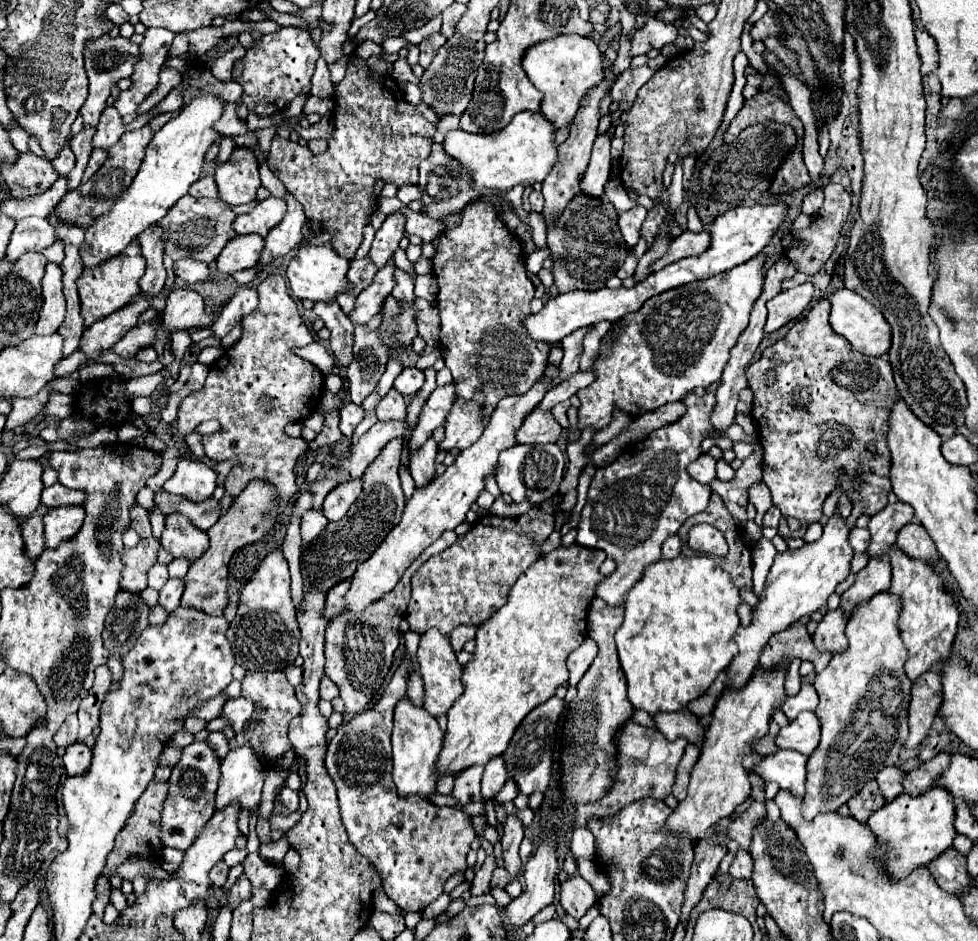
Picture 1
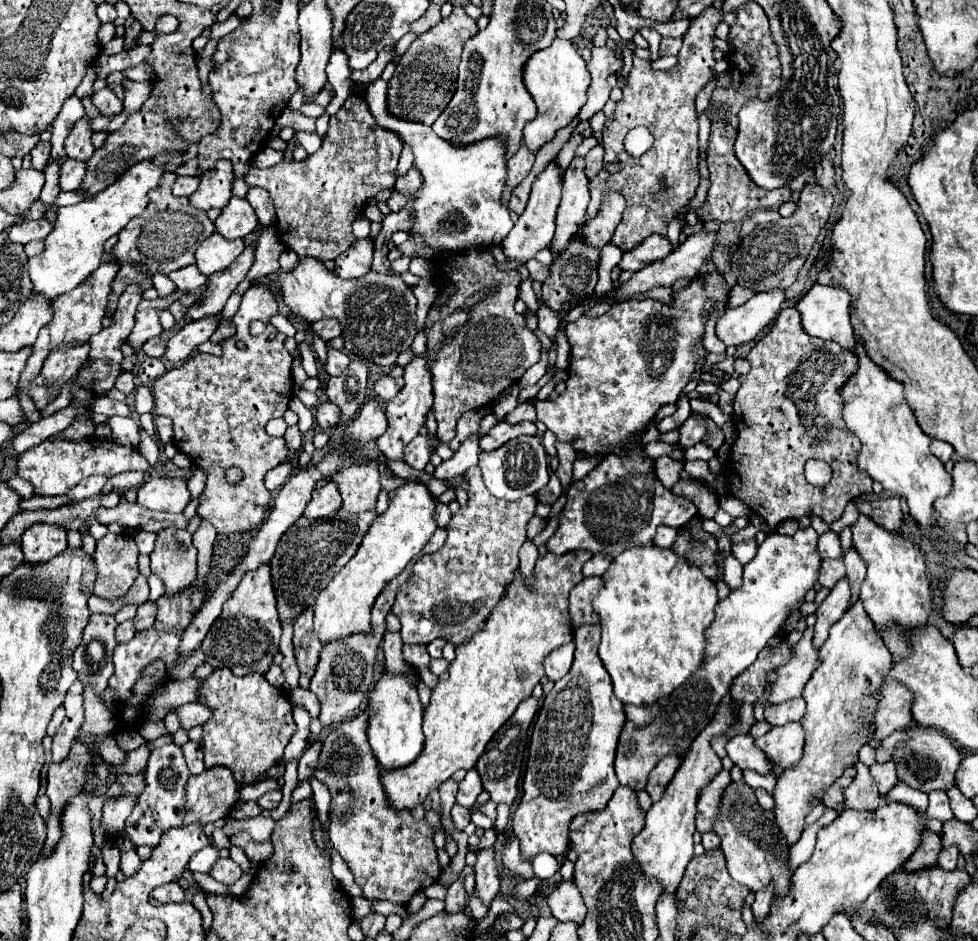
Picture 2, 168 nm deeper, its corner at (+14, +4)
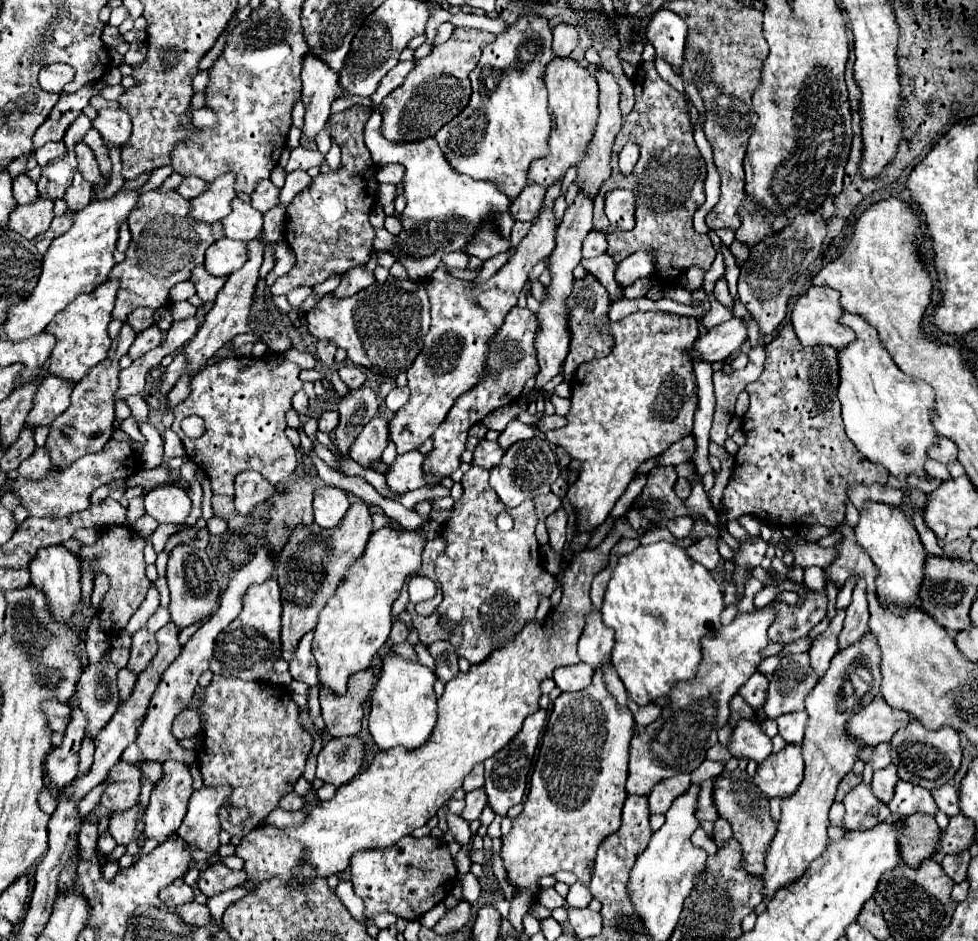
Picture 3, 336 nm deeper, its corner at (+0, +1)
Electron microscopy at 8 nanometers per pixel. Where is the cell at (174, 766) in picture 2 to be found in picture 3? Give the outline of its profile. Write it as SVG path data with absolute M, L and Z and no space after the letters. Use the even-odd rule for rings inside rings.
M166 761L162 765L162 779L154 785L152 789L152 797L150 797L150 805L144 813L144 823L146 823L146 829L144 829L144 835L148 839L156 839L156 841L166 841L166 837L174 831L178 831L184 815L186 815L186 809L188 809L188 801L190 801L190 795L192 795L192 775L188 771L188 765L182 763L182 761Z

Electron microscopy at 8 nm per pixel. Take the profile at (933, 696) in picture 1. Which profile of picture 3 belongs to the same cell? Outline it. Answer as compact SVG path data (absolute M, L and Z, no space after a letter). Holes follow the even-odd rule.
M880 695L872 699L862 711L854 713L846 723L848 739L862 743L864 747L888 741L894 731L908 723L908 713L890 707Z

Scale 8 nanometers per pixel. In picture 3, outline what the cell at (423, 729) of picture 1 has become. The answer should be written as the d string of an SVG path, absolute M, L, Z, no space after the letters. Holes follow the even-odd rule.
M388 653L382 657L380 677L372 691L372 707L368 715L368 729L378 749L392 749L404 745L408 749L422 747L436 725L436 697L434 697L436 675L418 661Z

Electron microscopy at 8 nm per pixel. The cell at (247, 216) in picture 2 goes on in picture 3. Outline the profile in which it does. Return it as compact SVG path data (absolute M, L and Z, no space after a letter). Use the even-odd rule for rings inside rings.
M238 197L234 199L234 203L230 203L230 207L232 207L230 215L220 219L226 237L246 243L262 233L264 217L260 211L256 211L250 203L240 201Z

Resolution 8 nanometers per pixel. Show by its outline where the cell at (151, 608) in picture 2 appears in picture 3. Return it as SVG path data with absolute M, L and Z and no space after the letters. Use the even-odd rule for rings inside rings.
M140 629L138 633L132 635L130 661L126 667L138 675L148 667L148 663L152 661L154 655L156 655L156 637L152 633L148 633L146 629Z

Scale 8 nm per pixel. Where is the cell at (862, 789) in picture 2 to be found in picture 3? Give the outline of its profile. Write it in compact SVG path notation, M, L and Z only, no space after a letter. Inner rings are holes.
M860 783L844 797L844 829L856 831L856 829L870 829L882 821L886 821L892 813L888 805L874 799L874 793L870 791L870 785Z

